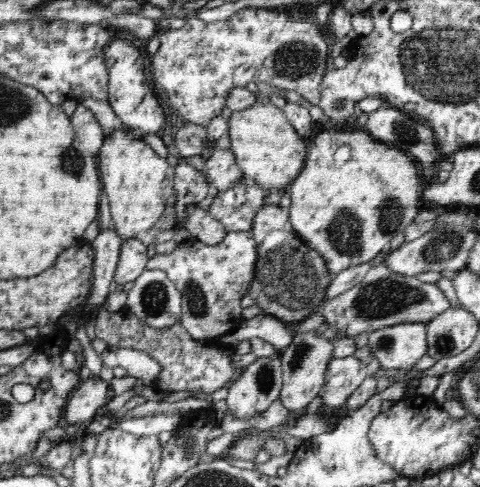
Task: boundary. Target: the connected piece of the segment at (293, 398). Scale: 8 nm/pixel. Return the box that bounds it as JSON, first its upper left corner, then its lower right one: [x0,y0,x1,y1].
[279,330,334,412]

